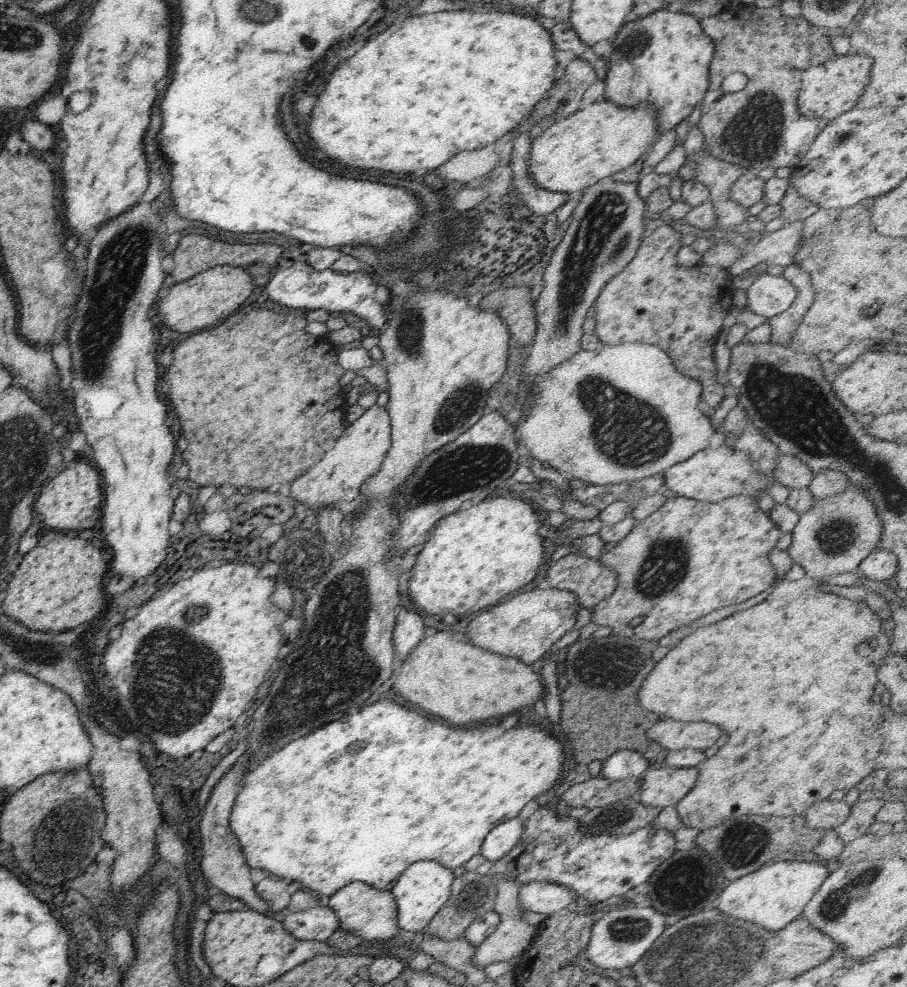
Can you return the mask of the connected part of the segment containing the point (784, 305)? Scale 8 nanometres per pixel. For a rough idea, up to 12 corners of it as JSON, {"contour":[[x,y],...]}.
{"contour":[[766,273],[746,290],[746,307],[765,320],[790,308],[796,288]]}

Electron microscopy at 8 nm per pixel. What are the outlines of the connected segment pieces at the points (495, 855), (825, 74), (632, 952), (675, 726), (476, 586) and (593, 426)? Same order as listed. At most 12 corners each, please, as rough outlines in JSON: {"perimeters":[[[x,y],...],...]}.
{"perimeters":[[[530,802],[520,816],[496,826],[484,839],[481,854],[493,864],[518,844]],[[835,55],[804,76],[798,111],[831,121],[852,110],[875,61]],[[652,908],[599,916],[586,956],[608,970],[648,957],[666,918]],[[664,719],[646,736],[669,752],[705,751],[720,730],[706,722]],[[526,499],[442,518],[408,594],[469,615],[535,580],[545,525]],[[657,345],[582,349],[524,398],[574,482],[663,473],[716,433]]]}

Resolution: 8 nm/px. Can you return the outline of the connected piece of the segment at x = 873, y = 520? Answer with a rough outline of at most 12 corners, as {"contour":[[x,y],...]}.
{"contour":[[866,492],[815,498],[787,552],[808,577],[855,572],[880,547]]}

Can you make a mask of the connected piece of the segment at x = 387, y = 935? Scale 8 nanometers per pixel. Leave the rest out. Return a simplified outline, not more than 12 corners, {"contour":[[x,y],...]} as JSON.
{"contour":[[353,882],[328,900],[340,929],[380,947],[398,934],[391,891]]}

